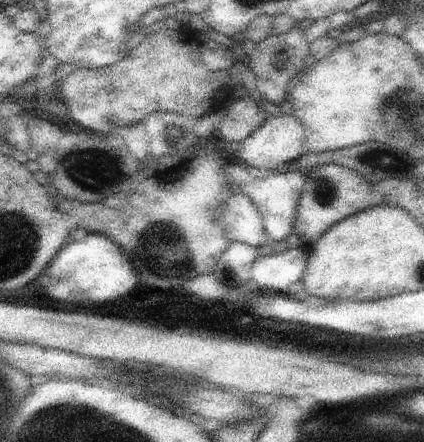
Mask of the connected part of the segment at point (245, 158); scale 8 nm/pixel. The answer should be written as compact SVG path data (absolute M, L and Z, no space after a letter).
M282 114L276 118L266 116L264 124L242 142L242 150L240 150L238 158L240 158L240 162L244 162L246 166L252 166L252 168L270 168L272 172L286 170L286 164L290 164L292 160L300 158L306 152L304 140L306 140L306 130L294 114L290 114L290 116Z

